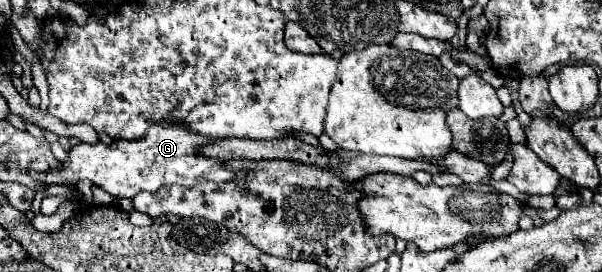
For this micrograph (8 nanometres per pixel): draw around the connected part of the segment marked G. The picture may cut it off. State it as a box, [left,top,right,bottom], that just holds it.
[31,127,245,199]

